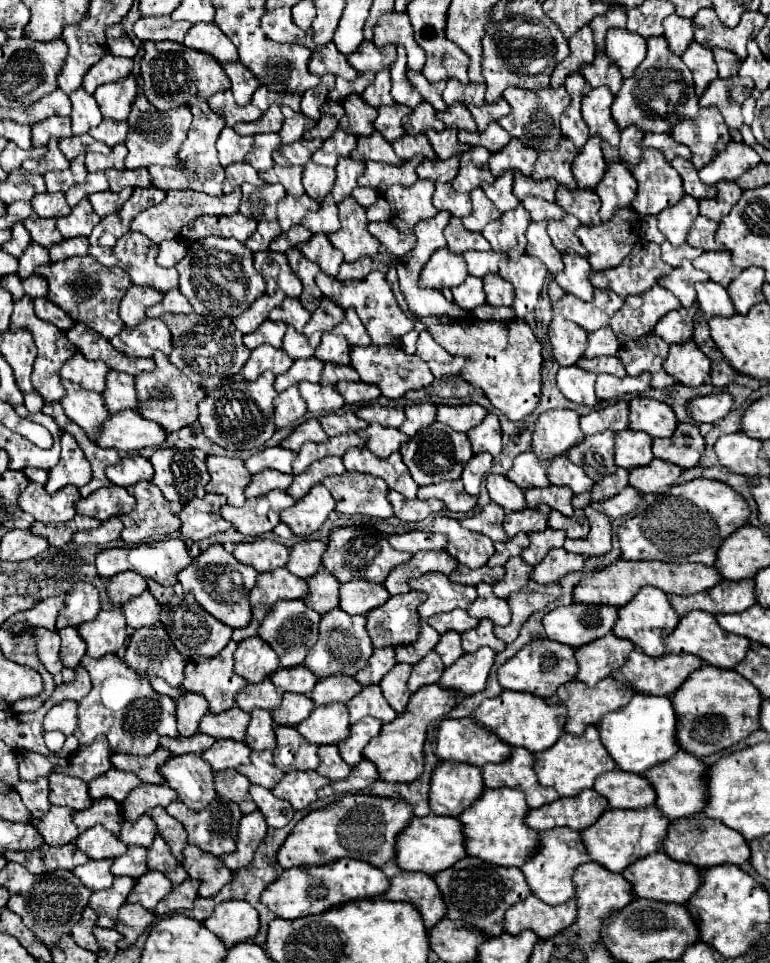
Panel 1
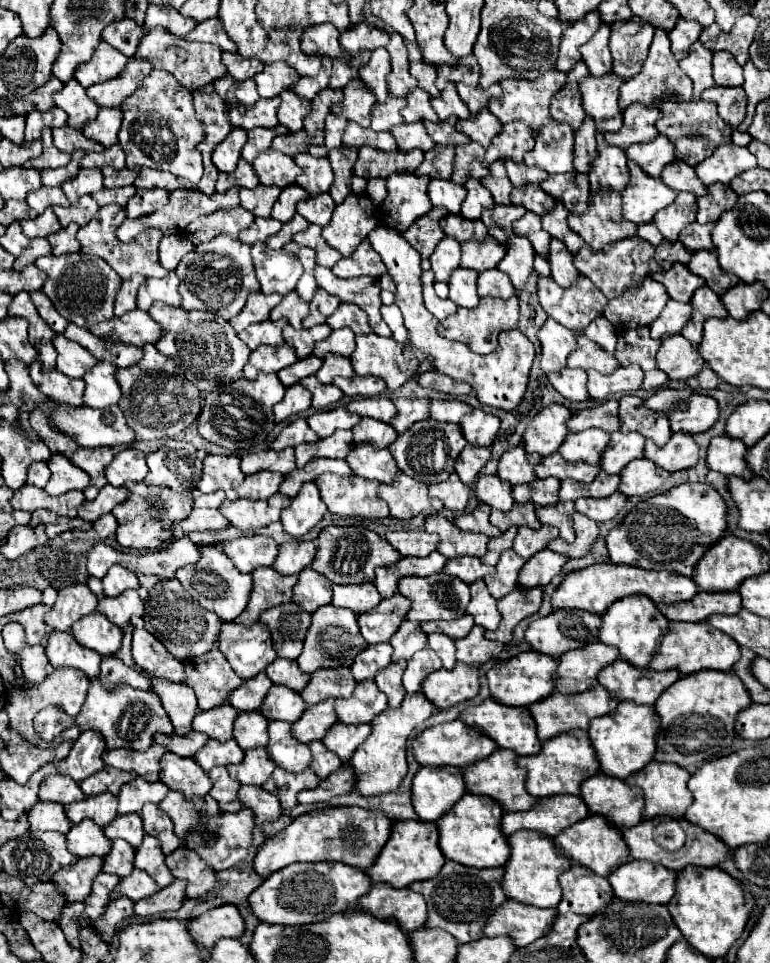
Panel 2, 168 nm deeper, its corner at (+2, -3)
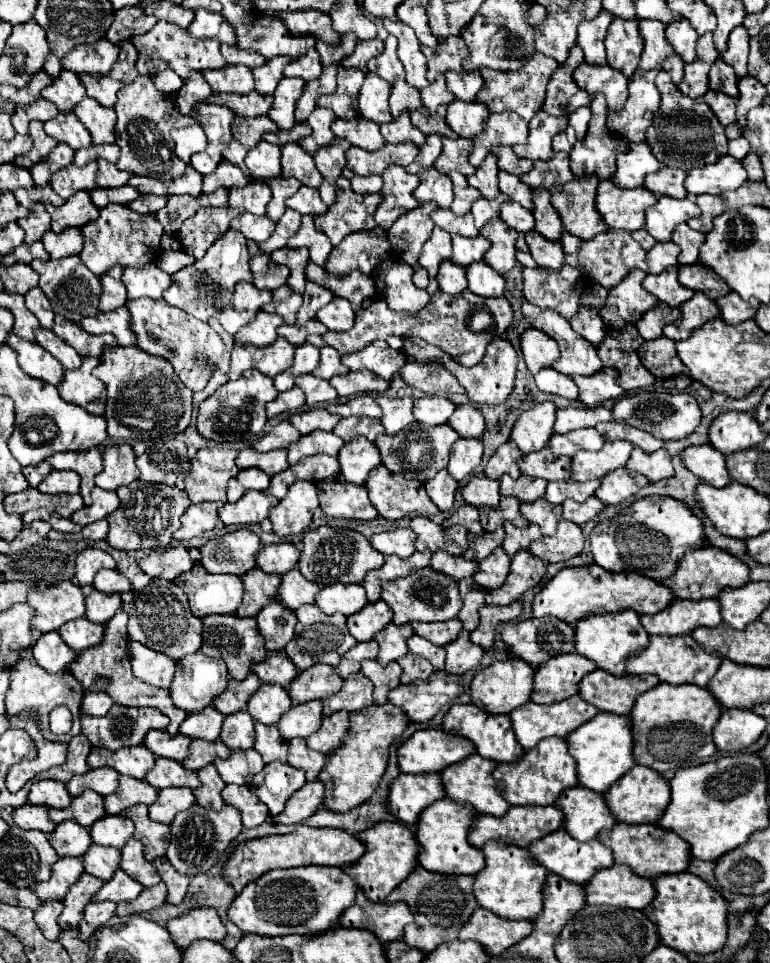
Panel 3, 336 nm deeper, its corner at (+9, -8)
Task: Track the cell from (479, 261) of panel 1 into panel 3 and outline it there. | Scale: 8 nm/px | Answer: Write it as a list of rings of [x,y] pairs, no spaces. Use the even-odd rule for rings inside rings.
[[[453,234],[453,256],[451,260],[455,260],[455,264],[461,266],[469,266],[477,260],[481,260],[485,256],[485,252],[491,248],[491,242],[485,240],[483,236],[475,236],[475,238],[465,238],[459,234]]]

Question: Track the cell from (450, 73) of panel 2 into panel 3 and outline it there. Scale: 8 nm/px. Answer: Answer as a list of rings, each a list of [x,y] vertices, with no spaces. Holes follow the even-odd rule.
[[[461,38],[439,40],[437,46],[421,46],[421,52],[427,56],[427,80],[435,82],[435,76],[447,70],[461,72],[463,60],[467,58],[467,44]]]

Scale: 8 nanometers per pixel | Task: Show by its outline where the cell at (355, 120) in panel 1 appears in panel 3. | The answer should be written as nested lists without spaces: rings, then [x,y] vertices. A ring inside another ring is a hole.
[[[339,66],[335,92],[327,96],[319,96],[317,104],[331,108],[339,118],[345,118],[345,120],[359,116],[359,106],[355,104],[355,100],[359,96],[359,88],[363,86],[363,80],[365,80],[363,70]]]

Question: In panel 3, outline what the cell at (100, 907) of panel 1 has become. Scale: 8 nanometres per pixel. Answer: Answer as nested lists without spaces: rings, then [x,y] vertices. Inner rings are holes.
[[[87,872],[81,874],[81,878],[69,888],[67,896],[63,898],[63,912],[57,918],[57,924],[65,930],[65,928],[77,928],[79,920],[83,916],[83,908],[87,902],[91,902],[91,896],[95,892],[99,892],[99,888],[103,886],[103,882]]]

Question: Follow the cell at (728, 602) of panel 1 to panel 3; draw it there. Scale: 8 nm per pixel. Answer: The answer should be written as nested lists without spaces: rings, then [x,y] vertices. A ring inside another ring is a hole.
[[[675,600],[655,616],[641,616],[641,624],[647,632],[659,636],[691,634],[699,626],[717,628],[721,624],[719,604],[715,600]]]

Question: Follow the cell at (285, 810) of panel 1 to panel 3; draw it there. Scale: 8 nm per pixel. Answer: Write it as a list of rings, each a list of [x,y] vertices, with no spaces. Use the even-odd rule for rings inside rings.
[[[227,784],[221,792],[221,798],[225,800],[225,804],[235,806],[241,816],[243,816],[243,826],[245,828],[255,828],[259,824],[263,824],[269,818],[269,810],[265,808],[265,804],[255,796],[255,792],[251,792],[249,786],[237,786],[237,784]]]

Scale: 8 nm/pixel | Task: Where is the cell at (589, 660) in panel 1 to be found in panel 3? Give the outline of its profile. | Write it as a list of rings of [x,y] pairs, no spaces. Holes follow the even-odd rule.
[[[563,654],[543,662],[535,670],[531,702],[551,704],[573,696],[581,678],[593,670],[595,664],[579,654]]]

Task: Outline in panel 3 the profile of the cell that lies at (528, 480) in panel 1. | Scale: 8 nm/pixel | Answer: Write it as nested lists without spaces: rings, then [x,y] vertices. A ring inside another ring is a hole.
[[[505,442],[501,444],[493,456],[489,458],[487,466],[485,466],[485,476],[489,478],[501,478],[503,474],[509,474],[511,478],[519,476],[519,466],[517,462],[521,460],[523,452],[519,452],[519,448],[513,442]]]

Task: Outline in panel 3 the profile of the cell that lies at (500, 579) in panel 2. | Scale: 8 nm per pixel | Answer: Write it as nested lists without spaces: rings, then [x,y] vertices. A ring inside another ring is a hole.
[[[495,548],[491,556],[479,562],[479,572],[475,572],[473,580],[485,590],[499,588],[499,584],[503,584],[503,580],[507,578],[509,564],[511,564],[511,558],[503,552],[503,548]]]

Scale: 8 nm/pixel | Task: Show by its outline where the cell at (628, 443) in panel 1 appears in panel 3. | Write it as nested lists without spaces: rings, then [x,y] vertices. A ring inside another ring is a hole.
[[[625,440],[605,442],[605,446],[597,452],[579,450],[571,458],[571,478],[585,482],[591,478],[603,478],[611,470],[617,470],[627,464],[627,456],[631,456],[633,444]]]

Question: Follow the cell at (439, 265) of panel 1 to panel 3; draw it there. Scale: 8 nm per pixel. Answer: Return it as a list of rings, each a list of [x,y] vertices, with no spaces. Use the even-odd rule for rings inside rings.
[[[435,226],[431,238],[423,246],[419,264],[429,272],[429,278],[435,278],[439,264],[447,258],[451,258],[451,236]]]

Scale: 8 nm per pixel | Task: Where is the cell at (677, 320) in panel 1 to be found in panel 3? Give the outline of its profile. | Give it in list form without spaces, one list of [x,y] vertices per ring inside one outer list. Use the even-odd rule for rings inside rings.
[[[653,308],[649,310],[639,322],[635,322],[639,334],[643,340],[655,340],[659,336],[663,336],[663,326],[665,326],[665,314],[667,314],[667,308]]]

